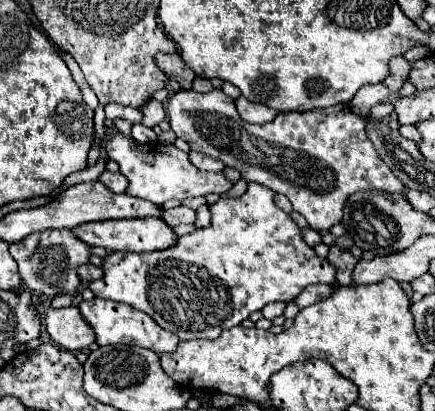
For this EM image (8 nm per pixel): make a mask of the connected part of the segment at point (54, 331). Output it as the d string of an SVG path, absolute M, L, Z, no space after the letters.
M63 307L63 309L49 309L45 315L47 333L51 339L69 351L81 351L95 343L95 333L87 327L83 315L79 315L79 307Z

